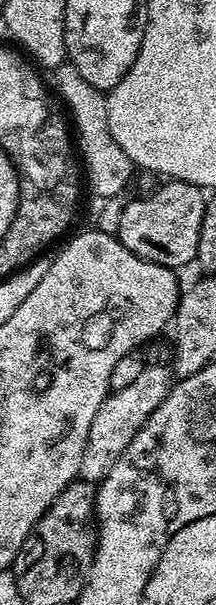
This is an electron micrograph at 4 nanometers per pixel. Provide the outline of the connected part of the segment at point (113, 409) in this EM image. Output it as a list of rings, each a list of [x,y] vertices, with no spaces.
[[[168,366],[147,367],[139,378],[132,384],[126,385],[118,391],[110,391],[109,396],[99,405],[99,413],[95,413],[95,421],[91,421],[91,429],[87,433],[87,445],[83,449],[83,461],[81,462],[80,478],[88,483],[98,484],[101,478],[109,472],[111,465],[131,445],[135,433],[155,413],[155,409],[167,397],[170,387],[175,382],[175,376]]]

